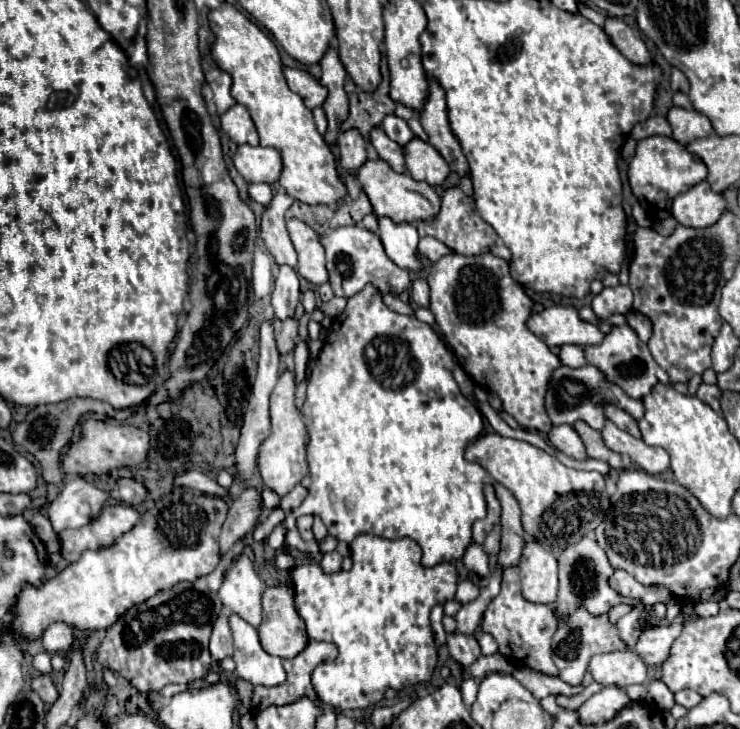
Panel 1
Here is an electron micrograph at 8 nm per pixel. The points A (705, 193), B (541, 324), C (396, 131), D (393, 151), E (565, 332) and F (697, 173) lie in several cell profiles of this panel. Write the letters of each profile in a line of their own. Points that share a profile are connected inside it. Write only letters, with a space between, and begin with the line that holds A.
A
B E
C
D
F

